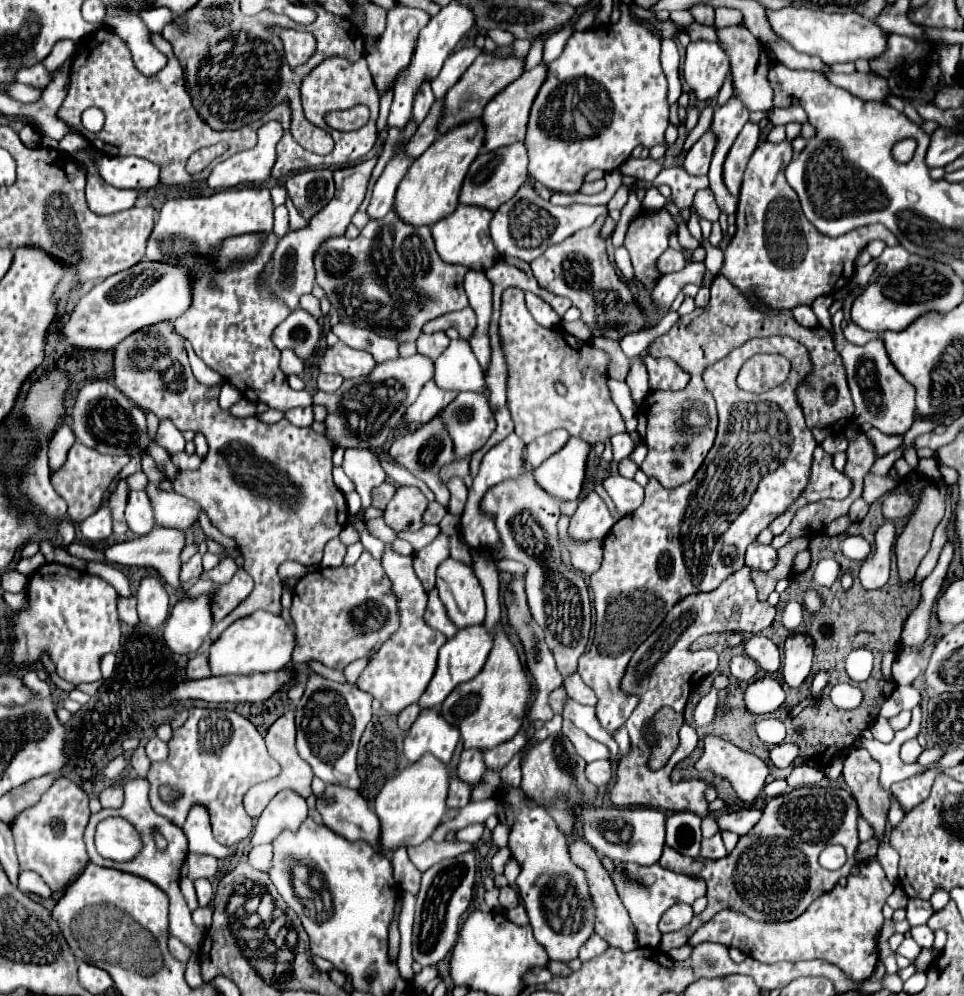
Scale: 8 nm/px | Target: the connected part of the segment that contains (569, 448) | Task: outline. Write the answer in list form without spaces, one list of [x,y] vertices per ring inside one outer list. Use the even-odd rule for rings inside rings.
[[[571,436],[569,442],[535,468],[535,482],[551,496],[561,500],[577,500],[587,470],[591,446],[581,438]]]

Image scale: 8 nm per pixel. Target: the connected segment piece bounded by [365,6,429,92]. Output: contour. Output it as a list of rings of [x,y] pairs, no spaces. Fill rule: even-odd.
[[[397,6],[397,10],[389,10],[383,40],[369,44],[365,50],[365,60],[369,64],[369,70],[375,78],[379,92],[383,92],[385,88],[391,88],[391,82],[395,82],[399,70],[403,70],[403,66],[407,66],[407,62],[411,60],[411,50],[415,48],[415,38],[419,36],[419,30],[427,24],[429,24],[429,18],[423,10],[405,8],[405,6]]]

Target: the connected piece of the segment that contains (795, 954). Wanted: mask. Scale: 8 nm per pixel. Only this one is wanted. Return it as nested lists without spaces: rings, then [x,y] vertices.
[[[876,856],[862,862],[859,876],[849,878],[847,886],[835,884],[833,890],[821,894],[799,918],[791,922],[753,922],[735,910],[721,910],[703,924],[689,940],[691,946],[701,942],[719,942],[725,946],[739,948],[743,954],[773,964],[779,960],[827,960],[839,966],[853,980],[867,980],[877,964],[875,934],[883,924],[881,908],[887,896],[893,892],[893,884],[876,859]]]

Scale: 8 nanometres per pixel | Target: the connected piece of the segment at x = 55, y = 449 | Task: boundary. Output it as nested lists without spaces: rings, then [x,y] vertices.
[[[63,424],[57,428],[55,436],[49,442],[49,468],[57,470],[59,464],[65,462],[65,452],[73,446],[75,434],[71,430],[71,424]]]

